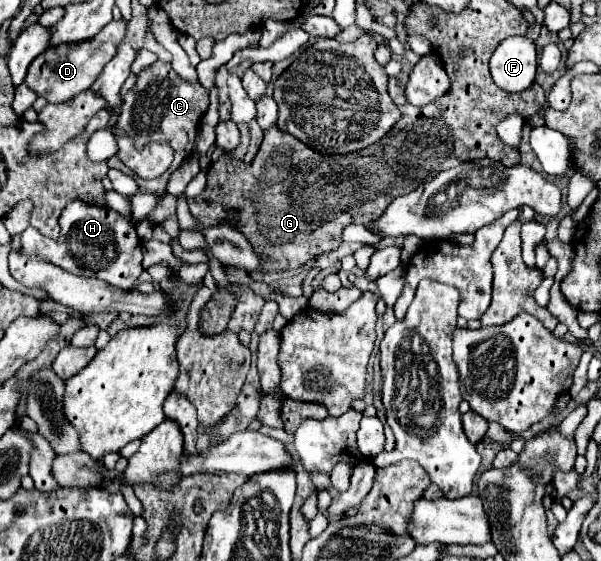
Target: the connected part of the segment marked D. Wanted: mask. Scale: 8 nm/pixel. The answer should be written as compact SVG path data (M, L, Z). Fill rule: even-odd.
M120 19L120 21L110 21L110 25L106 25L90 41L78 41L78 45L58 45L58 49L48 47L30 63L30 69L24 81L32 91L36 91L48 103L68 101L74 95L92 87L92 83L96 81L104 65L116 55L116 49L126 37L126 33L128 33L128 23Z

